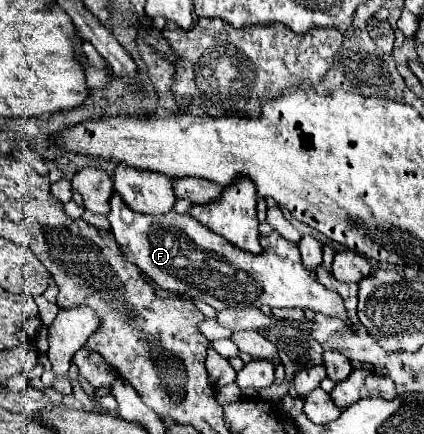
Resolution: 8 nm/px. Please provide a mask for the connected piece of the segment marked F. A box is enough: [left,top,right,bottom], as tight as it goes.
[107,194,347,320]

